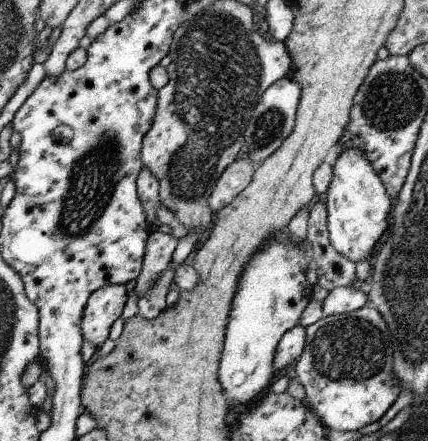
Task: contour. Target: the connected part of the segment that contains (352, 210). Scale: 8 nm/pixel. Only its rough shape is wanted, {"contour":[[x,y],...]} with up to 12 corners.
{"contour":[[363,153],[333,165],[331,245],[353,263],[386,236],[391,201]]}

